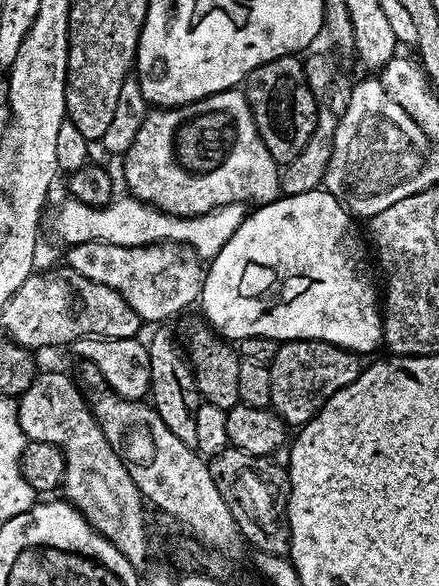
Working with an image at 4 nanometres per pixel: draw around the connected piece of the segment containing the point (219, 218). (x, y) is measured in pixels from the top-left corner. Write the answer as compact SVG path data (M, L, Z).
M65 197L65 202L52 214L52 230L68 246L83 242L109 242L119 246L175 244L180 248L192 246L191 253L197 259L211 260L226 244L226 240L230 240L230 236L238 232L246 217L246 206L242 202L219 206L216 210L193 218L179 218L176 214L158 210L137 198L123 197L117 197L104 207L91 207L90 204L80 203L74 197Z

